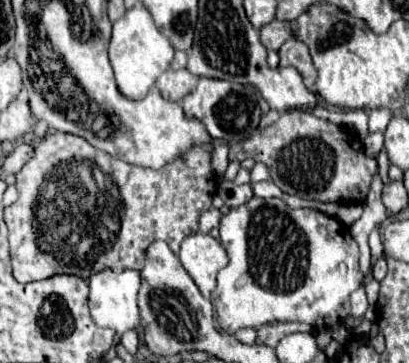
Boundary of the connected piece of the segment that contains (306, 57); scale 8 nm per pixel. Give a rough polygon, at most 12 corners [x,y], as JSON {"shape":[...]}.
{"shape":[[291,37],[279,49],[281,67],[293,65],[313,87],[315,67],[305,43]]}

